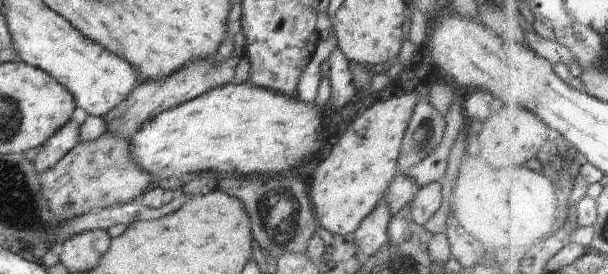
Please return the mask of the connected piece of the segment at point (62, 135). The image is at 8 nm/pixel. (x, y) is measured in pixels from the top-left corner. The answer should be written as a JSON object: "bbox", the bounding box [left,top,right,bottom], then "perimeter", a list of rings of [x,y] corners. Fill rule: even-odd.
{"bbox":[33,119,79,174],"perimeter":[[[73,119],[51,136],[38,152],[33,165],[38,174],[53,167],[78,142],[79,124]]]}

